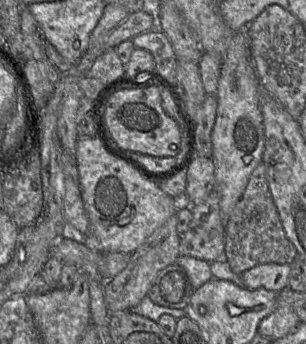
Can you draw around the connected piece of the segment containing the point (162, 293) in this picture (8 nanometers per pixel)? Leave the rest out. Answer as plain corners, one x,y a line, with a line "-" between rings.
172,263
159,271
147,296
156,305
185,310
194,291
187,271

